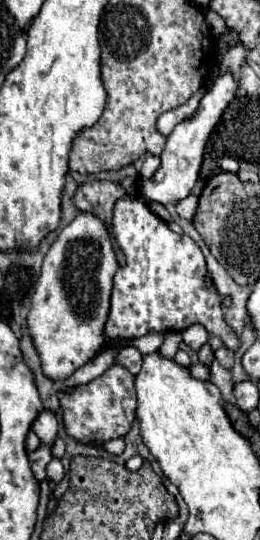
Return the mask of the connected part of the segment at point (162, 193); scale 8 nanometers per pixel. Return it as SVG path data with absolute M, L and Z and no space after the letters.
M221 73L215 79L213 87L203 95L199 109L187 121L181 121L173 129L173 133L167 137L167 145L161 153L159 171L149 181L141 179L141 183L139 183L139 191L143 193L143 197L163 203L163 205L169 205L169 203L177 203L177 201L185 199L191 193L191 189L195 187L195 183L199 179L199 169L203 163L203 155L210 135L220 123L219 120L225 107L235 99L235 95L237 95L235 79L231 77L231 73Z

